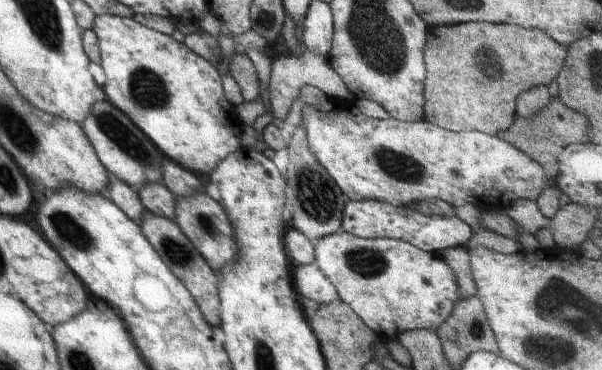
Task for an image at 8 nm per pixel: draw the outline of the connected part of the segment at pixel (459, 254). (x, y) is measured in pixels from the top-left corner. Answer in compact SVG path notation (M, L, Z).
M463 247L444 249L436 253L453 270L459 286L460 298L477 296L477 286L473 279L469 251Z

